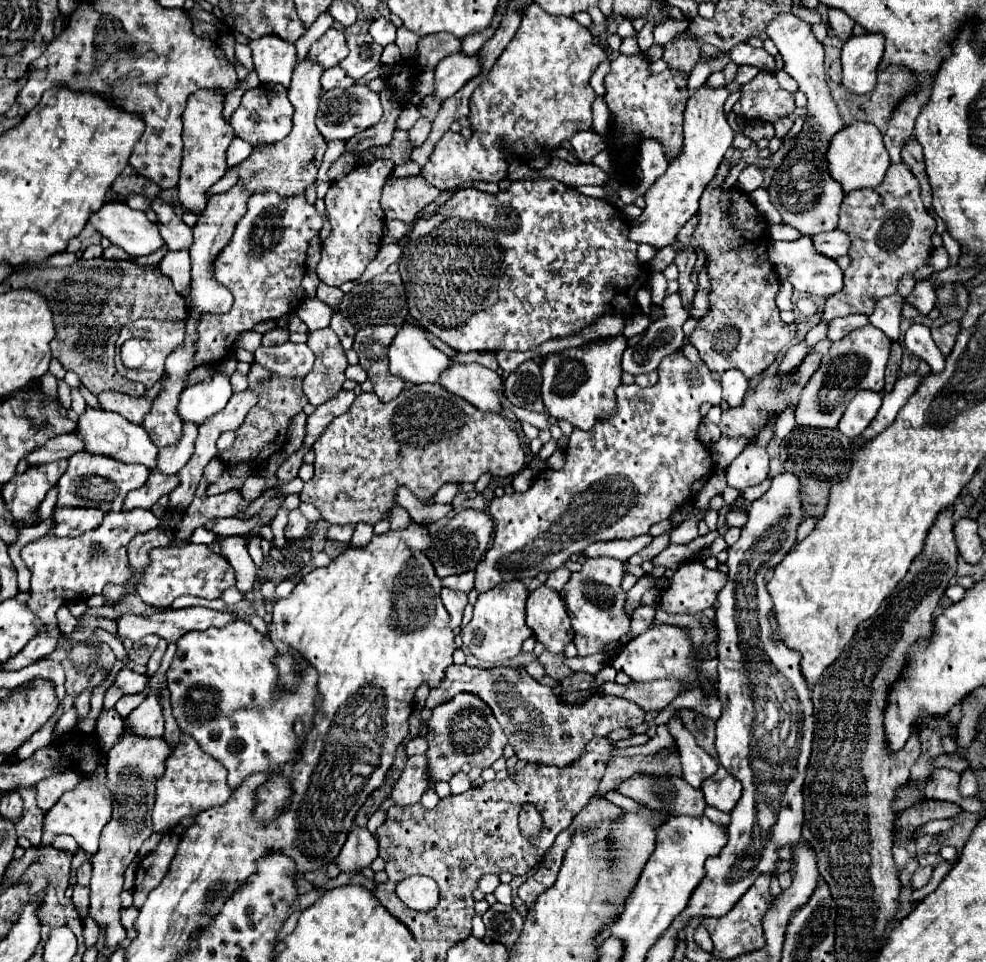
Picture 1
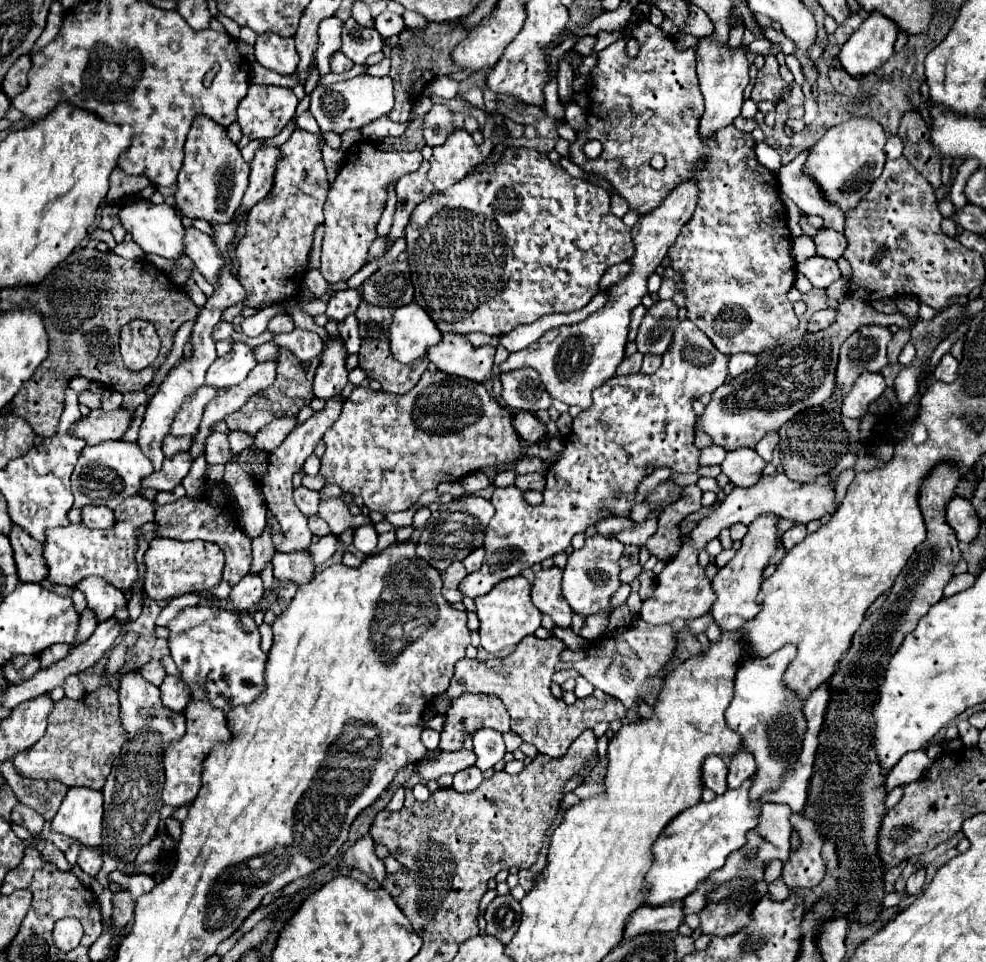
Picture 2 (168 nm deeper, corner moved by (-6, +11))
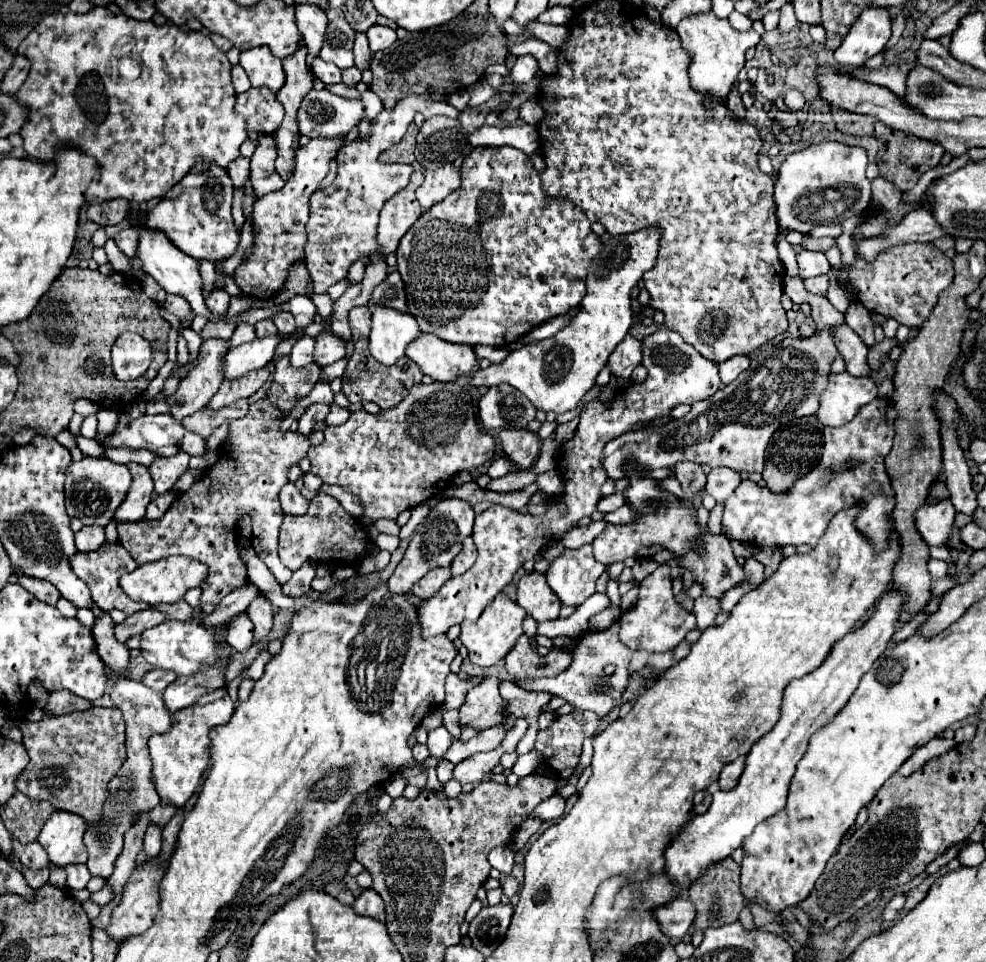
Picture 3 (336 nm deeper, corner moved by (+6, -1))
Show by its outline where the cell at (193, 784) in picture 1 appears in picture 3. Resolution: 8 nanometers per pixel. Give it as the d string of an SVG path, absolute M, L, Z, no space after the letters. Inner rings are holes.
M215 700L209 704L193 704L183 708L181 712L171 714L171 728L165 734L151 736L149 740L149 754L153 762L153 776L155 776L155 790L163 802L171 802L181 808L195 792L201 774L209 764L209 730L227 724L233 714L231 700Z

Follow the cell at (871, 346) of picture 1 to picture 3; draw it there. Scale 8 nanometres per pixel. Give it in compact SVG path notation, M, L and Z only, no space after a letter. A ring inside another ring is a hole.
M841 324L833 330L833 340L835 340L837 350L845 358L847 372L853 376L869 376L869 372L871 372L867 366L869 348L847 324Z

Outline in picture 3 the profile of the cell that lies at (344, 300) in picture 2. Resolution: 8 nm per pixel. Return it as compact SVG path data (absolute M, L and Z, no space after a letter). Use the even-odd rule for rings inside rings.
M319 334L317 346L315 346L315 364L325 368L345 356L343 342L333 334Z

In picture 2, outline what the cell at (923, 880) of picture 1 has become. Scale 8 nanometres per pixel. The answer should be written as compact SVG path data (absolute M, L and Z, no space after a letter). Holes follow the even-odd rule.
M919 868L915 870L909 880L907 880L907 892L909 894L919 894L923 890L923 884L925 884L925 868Z

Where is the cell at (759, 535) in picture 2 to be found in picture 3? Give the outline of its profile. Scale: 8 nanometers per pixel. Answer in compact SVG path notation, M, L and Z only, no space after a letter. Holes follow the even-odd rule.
M701 596L695 600L695 606L693 606L693 614L697 618L697 630L705 630L713 624L715 616L721 612L719 608L719 600L717 598L711 598L711 596Z

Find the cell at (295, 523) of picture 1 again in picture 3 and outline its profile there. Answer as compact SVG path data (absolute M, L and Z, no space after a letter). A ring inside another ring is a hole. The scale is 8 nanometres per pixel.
M287 482L281 492L279 492L279 500L283 506L283 512L293 514L293 516L301 516L307 512L309 500L303 498L303 494L297 490L297 486L293 482Z

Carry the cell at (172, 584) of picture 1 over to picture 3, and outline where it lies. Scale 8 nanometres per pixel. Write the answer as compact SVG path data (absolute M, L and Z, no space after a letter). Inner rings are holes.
M169 556L169 558L161 558L157 562L151 562L151 564L143 564L137 570L133 570L131 574L121 576L119 584L125 590L125 594L131 596L131 600L141 600L149 606L157 606L161 602L177 602L179 598L183 598L183 594L189 588L201 586L201 582L205 580L205 574L207 574L205 564L185 558L185 556Z

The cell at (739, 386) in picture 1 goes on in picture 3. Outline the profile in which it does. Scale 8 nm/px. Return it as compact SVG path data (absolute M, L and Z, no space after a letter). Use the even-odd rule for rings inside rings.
M733 356L733 358L719 364L719 376L721 376L723 384L731 384L747 368L749 368L749 358L747 356Z

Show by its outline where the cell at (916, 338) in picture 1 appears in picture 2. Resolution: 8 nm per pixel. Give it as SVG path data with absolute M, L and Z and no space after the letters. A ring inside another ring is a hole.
M945 354L937 368L933 370L933 378L941 382L953 382L957 378L957 360L951 354Z

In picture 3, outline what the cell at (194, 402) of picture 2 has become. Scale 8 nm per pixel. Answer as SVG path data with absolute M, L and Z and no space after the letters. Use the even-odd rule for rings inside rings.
M219 338L203 340L197 366L187 374L187 378L181 380L177 392L171 398L167 398L175 420L181 422L183 418L191 416L193 412L209 404L211 396L219 390L223 382L221 364L229 348L231 348L229 340L219 340Z

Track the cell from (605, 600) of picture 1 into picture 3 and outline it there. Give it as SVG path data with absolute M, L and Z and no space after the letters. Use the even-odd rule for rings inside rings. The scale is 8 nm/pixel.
M591 546L569 550L565 548L547 570L547 582L559 596L563 606L579 606L595 594L595 582L605 572L605 566L593 558Z

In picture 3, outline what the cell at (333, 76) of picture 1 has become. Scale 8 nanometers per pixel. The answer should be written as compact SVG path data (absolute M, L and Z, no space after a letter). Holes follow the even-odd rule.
M319 56L311 64L313 74L323 82L323 84L339 84L341 82L341 70L335 64L323 62Z

